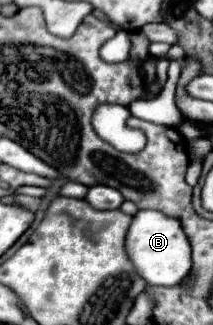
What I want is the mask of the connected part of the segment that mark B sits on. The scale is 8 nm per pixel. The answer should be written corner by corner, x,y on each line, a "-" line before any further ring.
139,210
133,216
125,240
125,252
135,266
135,272
143,276
147,284
155,286
179,284
191,268
191,246
185,232
181,230
181,224
175,218
163,216
157,210

